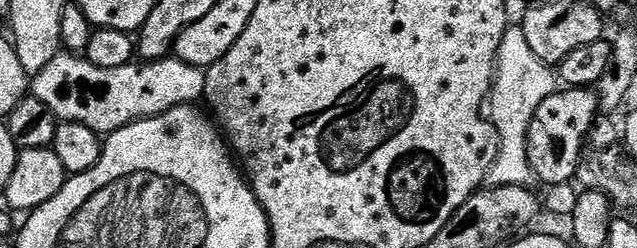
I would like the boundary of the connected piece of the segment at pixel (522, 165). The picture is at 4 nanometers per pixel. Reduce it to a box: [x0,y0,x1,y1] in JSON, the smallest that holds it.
[487,27,559,188]

